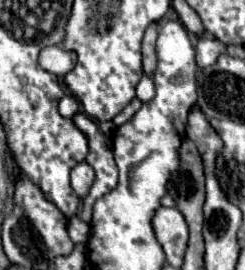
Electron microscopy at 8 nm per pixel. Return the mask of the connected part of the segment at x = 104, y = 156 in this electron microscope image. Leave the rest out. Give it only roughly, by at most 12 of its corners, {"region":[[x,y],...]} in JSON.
{"region":[[83,112],[71,120],[87,136],[85,162],[95,182],[79,218],[91,222],[91,206],[117,186],[111,144]]}

